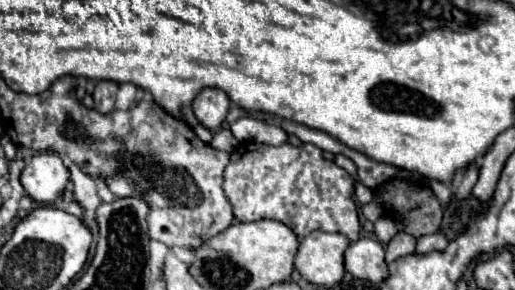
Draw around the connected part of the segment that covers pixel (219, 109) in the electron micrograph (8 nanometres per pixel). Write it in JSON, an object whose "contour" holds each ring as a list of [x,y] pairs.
{"contour":[[[206,87],[198,93],[198,97],[192,103],[192,111],[196,115],[196,119],[210,131],[218,129],[222,125],[222,121],[228,115],[230,109],[230,97],[216,87]]]}

